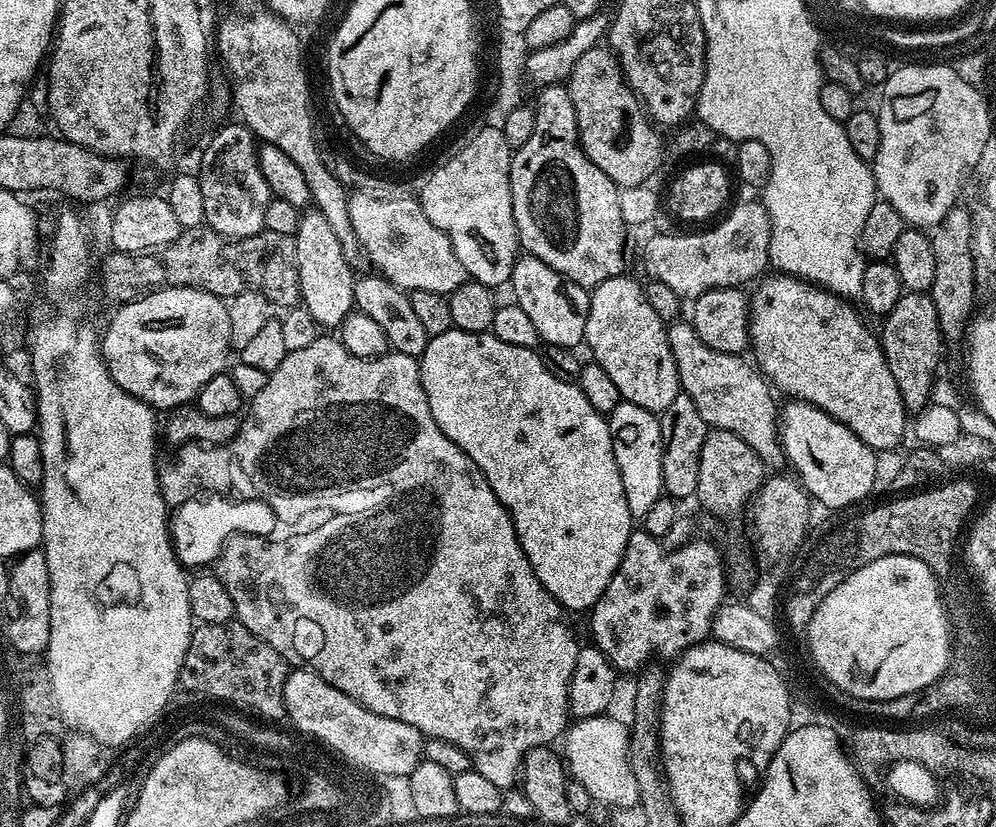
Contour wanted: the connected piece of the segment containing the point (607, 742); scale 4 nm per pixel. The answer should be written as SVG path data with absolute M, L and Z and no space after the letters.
M612 714L591 716L576 720L563 733L562 755L566 761L569 777L581 783L589 791L593 801L613 804L616 808L635 809L638 804L638 782L634 782L634 770L628 761L627 723L615 720Z

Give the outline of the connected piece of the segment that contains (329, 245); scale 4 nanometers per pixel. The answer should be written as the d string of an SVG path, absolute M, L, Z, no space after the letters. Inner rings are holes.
M308 210L301 215L300 225L294 237L294 259L296 262L296 279L298 281L298 293L304 299L304 308L312 315L316 324L321 324L324 330L339 329L340 323L354 310L352 302L352 285L354 283L354 271L350 265L349 257L345 256L338 238L334 238L334 230L330 230L330 222L321 212Z

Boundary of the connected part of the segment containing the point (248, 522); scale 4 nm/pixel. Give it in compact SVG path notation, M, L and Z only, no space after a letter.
M220 494L208 497L193 497L175 509L170 531L173 548L180 563L186 568L211 565L223 553L224 543L230 536L238 534L268 536L277 522L277 516L268 503L261 500L232 499Z

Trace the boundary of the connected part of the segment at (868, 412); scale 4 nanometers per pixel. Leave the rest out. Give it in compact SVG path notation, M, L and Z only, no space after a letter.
M772 274L772 277L770 276L761 279L755 285L755 288L757 287L756 293L753 291L750 296L750 315L748 318L750 352L751 355L756 355L754 357L755 363L758 365L760 371L764 373L765 380L772 385L777 393L785 392L785 397L812 404L818 410L830 414L838 422L842 422L847 426L867 448L883 454L887 448L898 447L900 439L904 436L904 419L906 419L906 413L904 411L904 403L902 402L902 394L898 394L898 382L894 382L894 374L890 374L890 366L886 362L884 352L880 349L877 333L875 331L871 332L864 325L863 318L848 305L851 303L845 297L835 296L833 292L825 292L818 285L807 280L798 280L795 276L785 276L783 274Z

